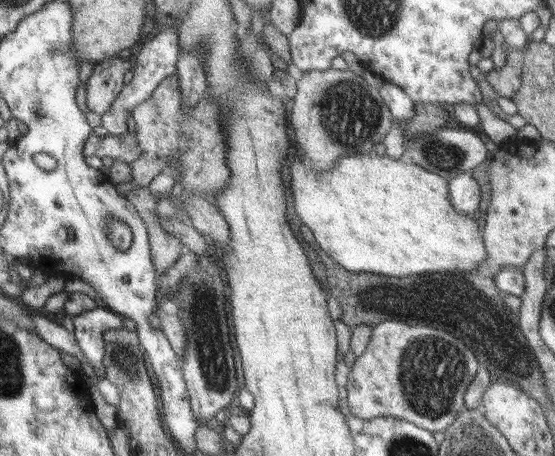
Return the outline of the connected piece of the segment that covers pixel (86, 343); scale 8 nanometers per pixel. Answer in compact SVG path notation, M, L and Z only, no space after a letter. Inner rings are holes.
M102 305L72 318L77 344L99 378L105 375L102 362L107 345L106 332L121 326L121 320L121 316Z

